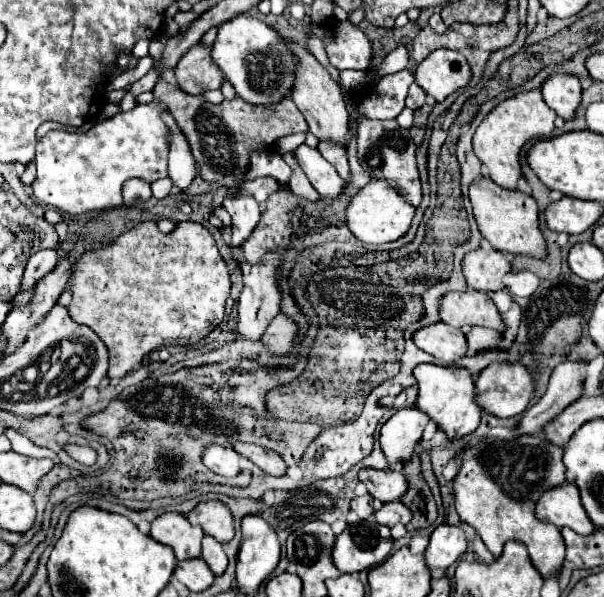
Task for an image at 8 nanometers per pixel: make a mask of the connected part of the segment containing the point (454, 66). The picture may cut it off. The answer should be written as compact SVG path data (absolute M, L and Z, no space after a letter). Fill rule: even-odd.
M433 50L415 68L415 82L437 102L445 100L457 88L467 86L471 80L471 70L467 60L453 50Z

